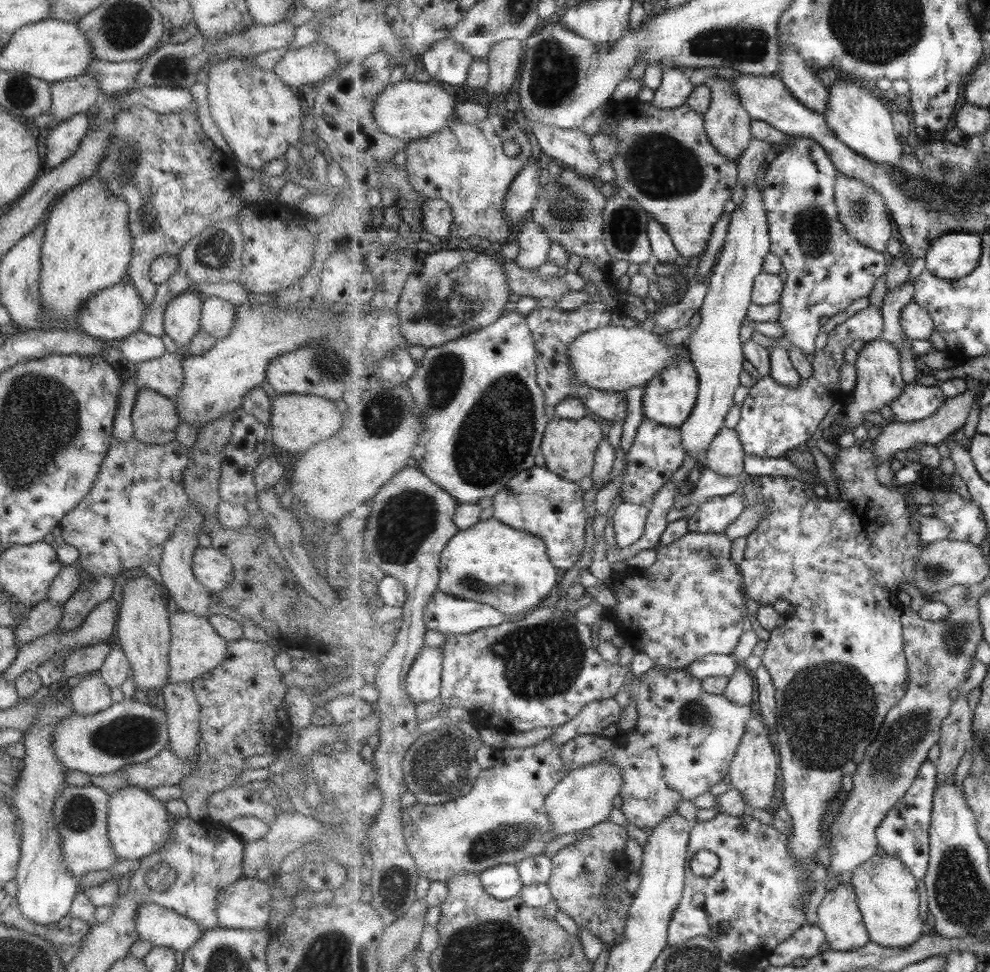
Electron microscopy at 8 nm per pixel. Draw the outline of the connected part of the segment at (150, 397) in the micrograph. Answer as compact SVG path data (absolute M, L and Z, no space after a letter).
M139 388L131 412L133 437L135 439L147 444L166 444L171 442L175 436L178 418L174 401L161 396L158 392L147 388Z

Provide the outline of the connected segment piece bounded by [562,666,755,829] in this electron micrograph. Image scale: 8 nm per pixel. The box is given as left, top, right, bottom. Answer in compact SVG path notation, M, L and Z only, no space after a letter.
M654 666L643 679L633 678L629 684L629 696L635 702L638 719L634 732L618 732L614 738L601 735L583 735L563 745L562 759L567 764L567 772L581 766L599 762L603 758L611 760L623 770L625 778L622 788L622 806L620 811L626 820L638 828L657 828L665 818L678 813L678 802L693 800L719 784L730 775L732 762L743 736L747 732L747 723L754 714L752 704L735 704L724 694L709 694L702 687L702 680L689 670L668 669Z

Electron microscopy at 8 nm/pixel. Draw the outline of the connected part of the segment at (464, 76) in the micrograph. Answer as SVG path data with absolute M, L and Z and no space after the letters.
M449 38L437 42L420 58L433 81L457 87L468 82L470 67L475 60L460 46L460 42Z

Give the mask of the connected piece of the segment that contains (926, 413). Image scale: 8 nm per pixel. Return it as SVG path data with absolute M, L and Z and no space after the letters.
M911 382L906 384L903 394L891 402L890 407L895 421L919 421L935 415L947 399L947 391L941 383L921 386L919 383Z

